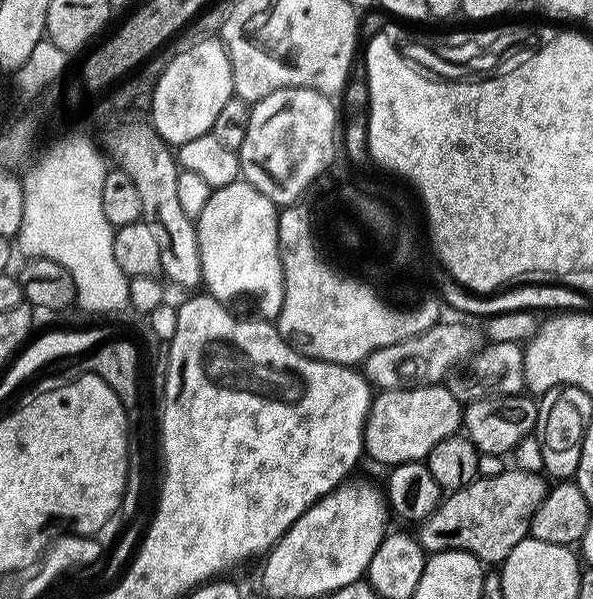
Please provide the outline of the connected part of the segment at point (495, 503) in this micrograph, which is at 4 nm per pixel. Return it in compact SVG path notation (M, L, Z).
M505 469L493 479L477 477L470 485L451 492L435 514L419 524L420 544L428 553L469 551L481 564L503 564L510 549L529 538L534 513L543 505L549 490L549 480L535 471Z

